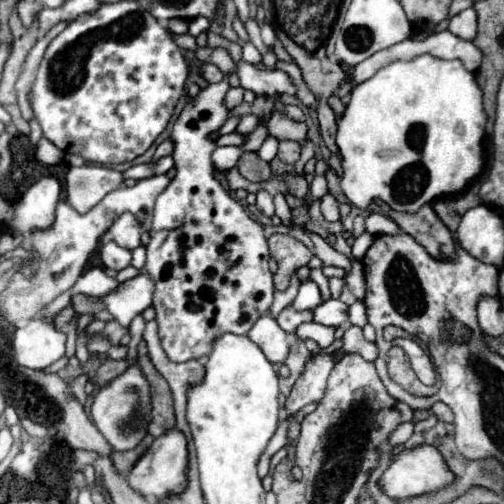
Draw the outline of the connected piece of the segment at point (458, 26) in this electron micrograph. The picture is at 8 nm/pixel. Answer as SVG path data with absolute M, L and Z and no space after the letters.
M473 7L461 11L459 15L455 15L451 21L449 21L449 27L447 27L453 35L461 37L461 39L469 39L473 41L475 35L477 35L477 13Z

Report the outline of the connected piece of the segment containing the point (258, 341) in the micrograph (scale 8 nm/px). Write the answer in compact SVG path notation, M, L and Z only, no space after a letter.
M271 315L259 317L247 337L265 353L271 363L283 363L289 353L289 337Z

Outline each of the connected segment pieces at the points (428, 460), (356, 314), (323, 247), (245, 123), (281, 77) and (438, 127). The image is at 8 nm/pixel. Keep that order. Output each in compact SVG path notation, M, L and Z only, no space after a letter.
M421 445L417 449L407 449L401 451L391 467L383 473L379 485L385 489L385 493L393 499L405 499L405 497L413 497L413 495L421 495L425 491L435 491L441 489L443 485L451 483L455 479L455 475L449 471L449 467L445 467L445 461L441 459L441 453L435 447L429 445Z
M355 301L355 303L349 307L349 323L351 323L351 325L357 325L357 327L363 327L363 325L367 323L363 301Z
M307 231L309 233L309 237L311 237L311 241L315 243L315 249L313 249L313 253L319 257L322 261L323 267L325 266L335 266L335 267L343 267L345 271L349 271L351 269L351 259L349 257L345 257L343 253L339 253L339 251L335 251L321 235L317 235L317 233L311 233L311 231Z
M243 115L241 117L241 121L239 121L239 127L237 127L237 131L239 133L243 133L243 135L249 135L257 125L259 125L259 117L257 115Z
M239 61L237 63L237 77L239 77L243 89L251 89L257 95L271 95L273 97L275 93L291 93L291 95L297 93L289 75L279 69L265 71L265 69L257 69L251 63Z
M419 55L411 61L395 61L383 69L379 69L371 79L367 79L365 83L359 83L353 87L351 99L347 103L345 115L339 119L339 131L337 131L337 145L341 151L341 165L343 165L343 179L341 179L341 189L347 195L347 199L357 205L359 209L367 207L369 203L375 201L375 197L383 199L389 207L393 207L395 211L417 211L417 207L431 203L433 199L441 197L441 195L449 195L449 193L457 193L461 191L471 179L475 179L481 169L483 169L483 149L481 149L481 141L485 135L485 123L487 123L487 115L483 111L483 93L479 89L479 85L475 83L475 75L469 73L461 61L445 61L445 59L437 59L433 55Z

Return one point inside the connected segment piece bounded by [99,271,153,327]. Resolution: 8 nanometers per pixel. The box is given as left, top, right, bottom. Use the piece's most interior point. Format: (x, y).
(131, 298)

